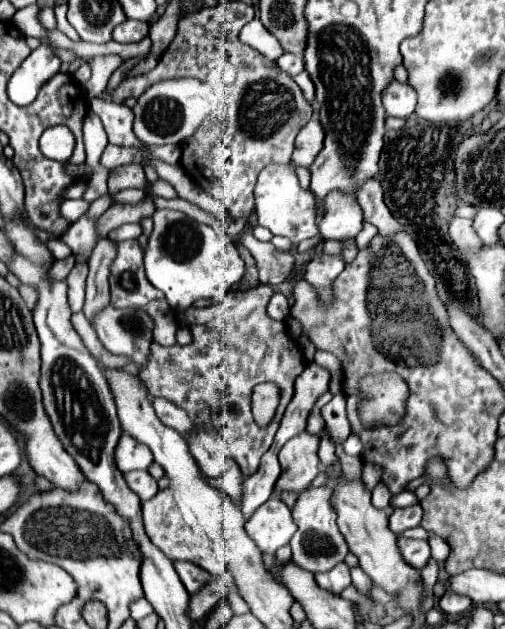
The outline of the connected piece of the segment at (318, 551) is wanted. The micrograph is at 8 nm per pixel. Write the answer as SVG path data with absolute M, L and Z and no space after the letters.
M326 486L320 488L306 488L300 492L296 506L292 508L292 518L298 526L296 534L290 540L292 546L292 562L296 562L300 568L308 572L328 572L336 564L344 562L348 554L348 544L344 536L340 536L340 530L336 526L336 512L330 508L332 490Z

